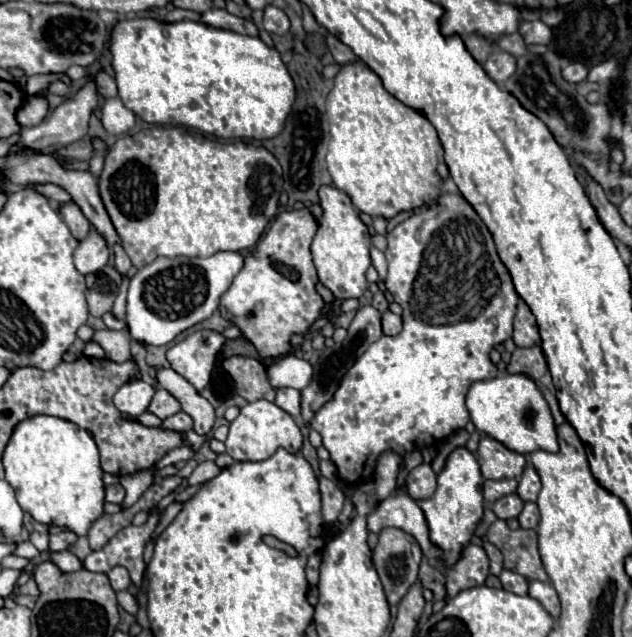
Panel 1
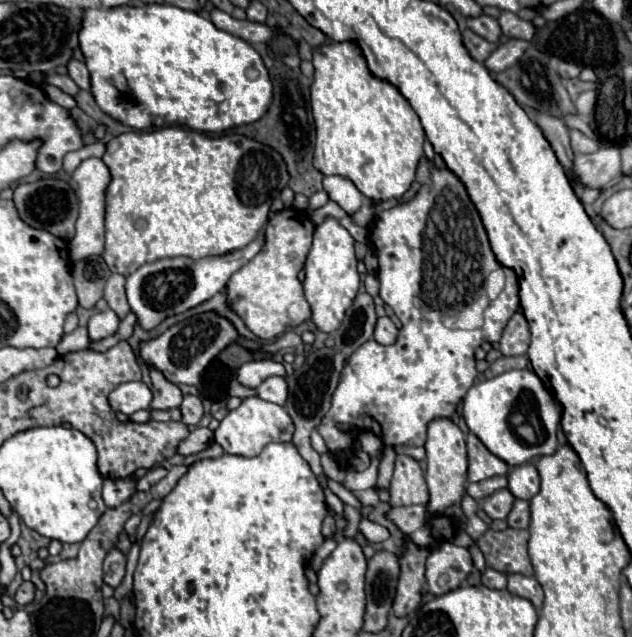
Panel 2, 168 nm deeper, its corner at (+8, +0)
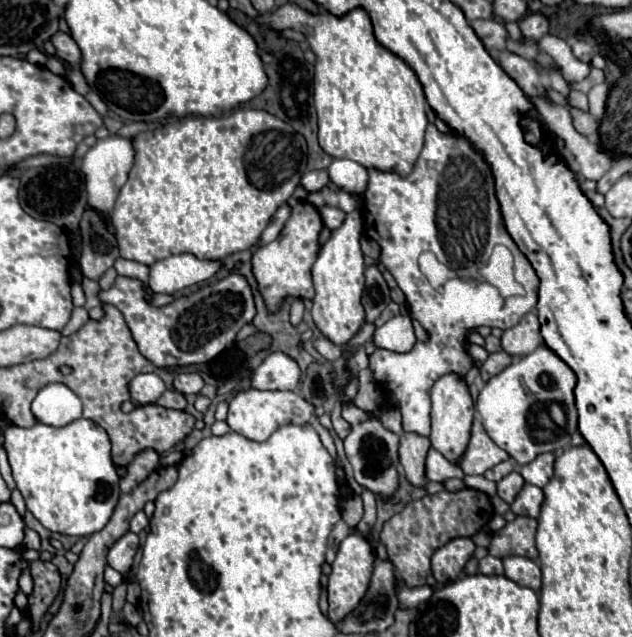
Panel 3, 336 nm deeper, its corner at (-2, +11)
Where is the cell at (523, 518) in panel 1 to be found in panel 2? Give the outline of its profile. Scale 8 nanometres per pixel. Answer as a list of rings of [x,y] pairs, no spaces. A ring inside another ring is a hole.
[[[515,500],[513,510],[507,516],[507,522],[511,528],[527,528],[529,526],[529,502]]]

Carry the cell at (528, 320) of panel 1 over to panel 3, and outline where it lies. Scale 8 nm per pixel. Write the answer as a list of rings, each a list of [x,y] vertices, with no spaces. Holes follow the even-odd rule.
[[[531,311],[523,317],[523,321],[501,335],[501,349],[509,353],[511,357],[525,357],[527,353],[533,353],[541,345],[543,337],[539,333],[539,321],[537,313]]]

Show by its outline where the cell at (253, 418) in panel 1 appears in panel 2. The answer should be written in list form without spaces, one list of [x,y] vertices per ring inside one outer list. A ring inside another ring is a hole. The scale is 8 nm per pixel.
[[[257,396],[245,398],[239,408],[231,410],[215,430],[215,442],[237,456],[257,456],[269,442],[289,442],[293,436],[293,422],[283,406],[269,404]]]

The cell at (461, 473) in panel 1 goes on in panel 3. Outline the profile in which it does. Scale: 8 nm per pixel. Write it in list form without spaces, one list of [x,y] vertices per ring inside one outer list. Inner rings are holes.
[[[447,373],[435,381],[431,387],[431,445],[451,463],[457,463],[463,455],[463,449],[467,447],[469,435],[471,435],[471,421],[473,421],[473,399],[469,393],[469,387],[465,383],[465,377],[457,373]]]

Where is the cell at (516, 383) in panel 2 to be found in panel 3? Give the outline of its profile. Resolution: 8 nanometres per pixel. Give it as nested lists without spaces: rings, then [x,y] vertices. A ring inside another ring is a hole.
[[[541,344],[531,355],[513,361],[499,375],[491,377],[487,381],[487,385],[481,389],[475,407],[477,407],[477,411],[483,419],[483,427],[485,427],[487,435],[501,449],[505,449],[519,465],[527,465],[537,455],[547,453],[547,451],[555,451],[559,447],[557,441],[539,441],[539,439],[533,437],[531,427],[529,427],[531,407],[535,403],[561,401],[563,411],[567,415],[569,433],[573,433],[575,423],[577,423],[573,387],[575,387],[575,373],[571,373],[571,369],[547,345]]]

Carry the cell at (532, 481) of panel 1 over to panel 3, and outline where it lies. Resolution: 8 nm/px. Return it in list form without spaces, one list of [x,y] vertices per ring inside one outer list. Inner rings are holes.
[[[541,453],[535,461],[521,467],[521,475],[527,483],[545,487],[547,481],[553,477],[553,463],[555,463],[555,453]]]

